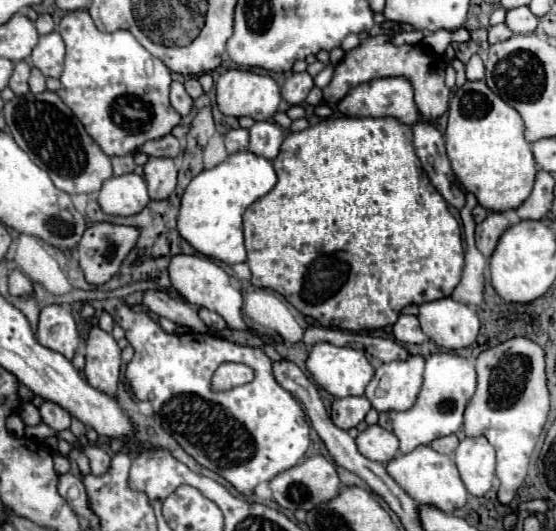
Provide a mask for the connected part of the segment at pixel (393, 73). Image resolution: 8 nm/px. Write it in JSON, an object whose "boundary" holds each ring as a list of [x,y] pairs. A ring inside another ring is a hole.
{"boundary":[[[388,35],[368,37],[356,49],[348,51],[344,55],[344,59],[336,65],[334,77],[328,83],[328,87],[324,89],[324,101],[334,107],[350,93],[350,89],[358,87],[360,83],[380,79],[380,77],[406,77],[412,83],[414,103],[418,107],[420,119],[434,121],[446,113],[448,99],[450,99],[450,91],[444,85],[444,69],[446,69],[444,57],[442,57],[442,63],[438,63],[420,45],[400,45],[398,47],[398,45],[390,43]]]}

